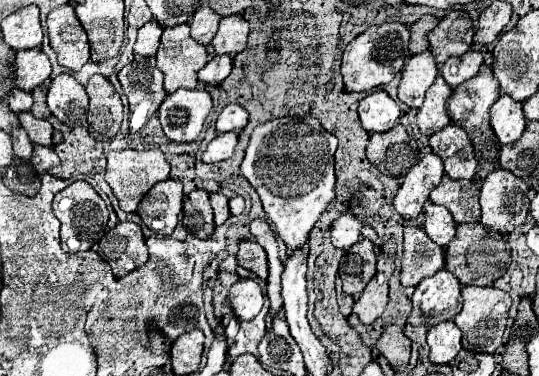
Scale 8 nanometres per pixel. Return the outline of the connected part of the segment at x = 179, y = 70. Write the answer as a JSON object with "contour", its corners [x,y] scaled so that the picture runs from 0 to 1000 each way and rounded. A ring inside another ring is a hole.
{"contour":[[[349,64],[304,74],[289,176],[304,191],[304,239],[312,250],[330,234],[364,234],[364,197],[382,165],[382,128],[353,101]]]}

